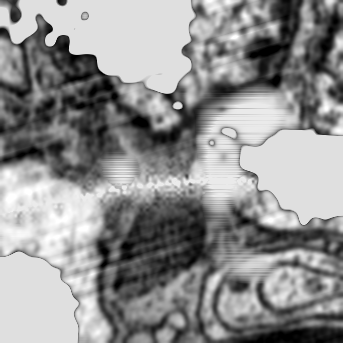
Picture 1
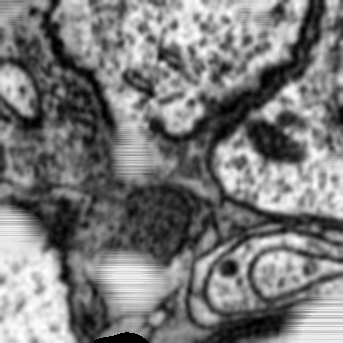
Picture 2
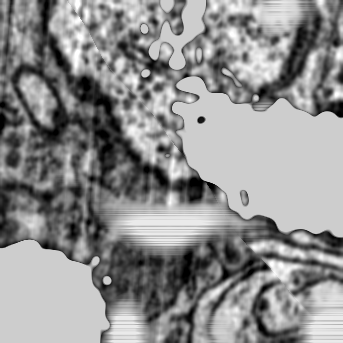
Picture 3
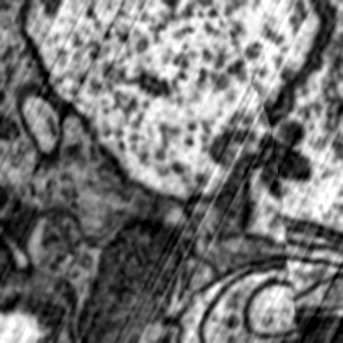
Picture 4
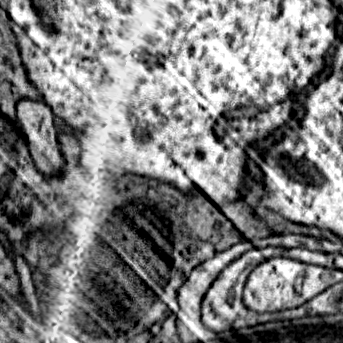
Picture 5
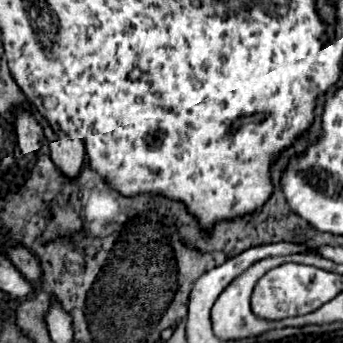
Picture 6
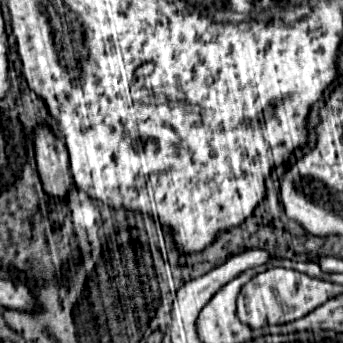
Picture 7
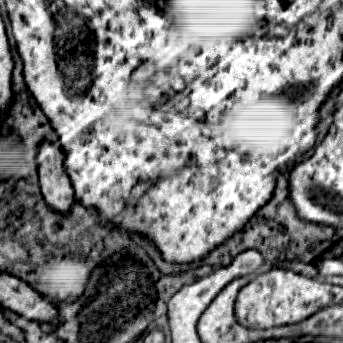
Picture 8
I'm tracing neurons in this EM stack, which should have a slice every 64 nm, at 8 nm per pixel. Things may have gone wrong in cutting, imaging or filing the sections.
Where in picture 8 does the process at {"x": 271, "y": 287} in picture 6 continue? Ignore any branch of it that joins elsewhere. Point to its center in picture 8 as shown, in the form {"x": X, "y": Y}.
{"x": 281, "y": 297}

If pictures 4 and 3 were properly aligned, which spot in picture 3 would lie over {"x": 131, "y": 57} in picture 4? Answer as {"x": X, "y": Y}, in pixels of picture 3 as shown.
{"x": 116, "y": 29}

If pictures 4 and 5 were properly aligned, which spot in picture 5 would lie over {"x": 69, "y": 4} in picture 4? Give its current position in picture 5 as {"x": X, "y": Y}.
{"x": 62, "y": 0}

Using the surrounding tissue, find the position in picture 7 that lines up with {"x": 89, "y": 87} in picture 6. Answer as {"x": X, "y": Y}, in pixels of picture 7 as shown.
{"x": 103, "y": 82}

